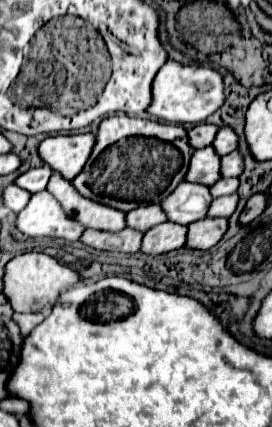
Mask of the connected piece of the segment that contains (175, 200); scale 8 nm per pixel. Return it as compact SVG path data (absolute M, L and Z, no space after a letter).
M180 183L180 187L162 201L162 209L166 211L168 221L190 225L208 215L208 203L212 203L208 187L200 183Z

